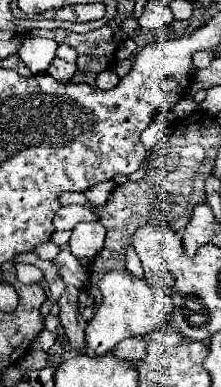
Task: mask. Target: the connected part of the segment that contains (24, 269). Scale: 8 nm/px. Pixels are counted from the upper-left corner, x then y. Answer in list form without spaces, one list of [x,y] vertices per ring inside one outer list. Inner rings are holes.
[[[16,263],[16,274],[18,281],[24,284],[38,283],[44,277],[43,272],[30,263]]]

